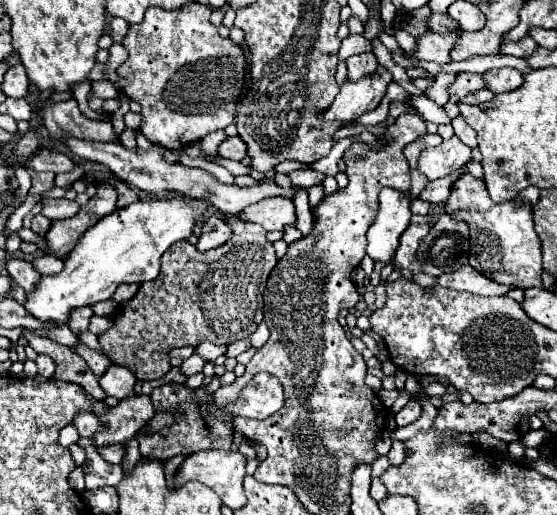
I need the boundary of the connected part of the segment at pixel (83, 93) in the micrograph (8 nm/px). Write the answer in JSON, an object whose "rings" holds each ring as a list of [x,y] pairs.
{"rings":[[[85,81],[73,87],[73,97],[78,102],[80,111],[88,118],[93,120],[104,120],[105,115],[93,111],[89,107],[88,94],[91,91],[91,82]]]}

